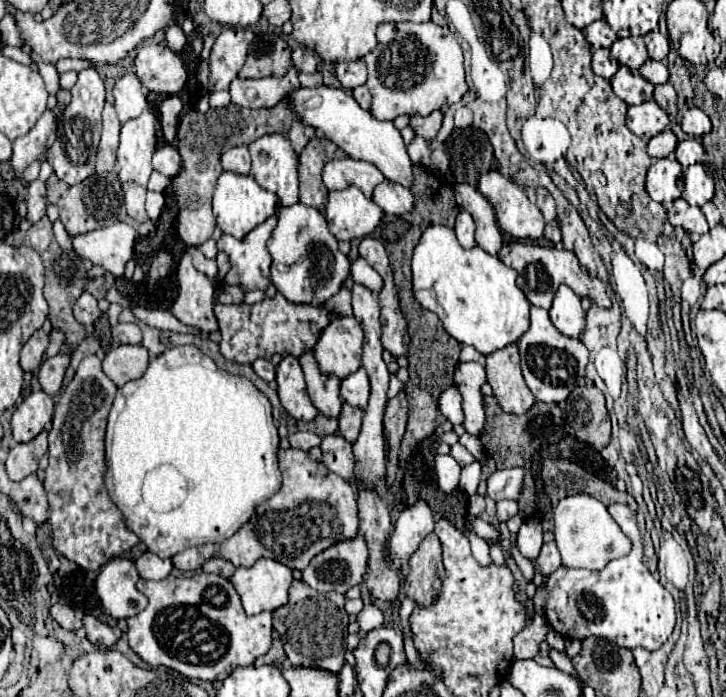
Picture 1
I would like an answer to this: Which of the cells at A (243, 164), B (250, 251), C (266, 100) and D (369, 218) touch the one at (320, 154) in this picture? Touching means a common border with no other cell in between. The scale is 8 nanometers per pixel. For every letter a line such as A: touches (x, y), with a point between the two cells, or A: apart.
A: apart
B: apart
C: apart
D: touches (326, 201)

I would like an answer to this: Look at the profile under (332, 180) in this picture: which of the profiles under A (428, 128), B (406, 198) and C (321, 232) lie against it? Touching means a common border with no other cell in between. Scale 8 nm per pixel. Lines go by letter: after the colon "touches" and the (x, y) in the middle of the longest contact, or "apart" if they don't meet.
A: apart
B: touches (375, 187)
C: apart

